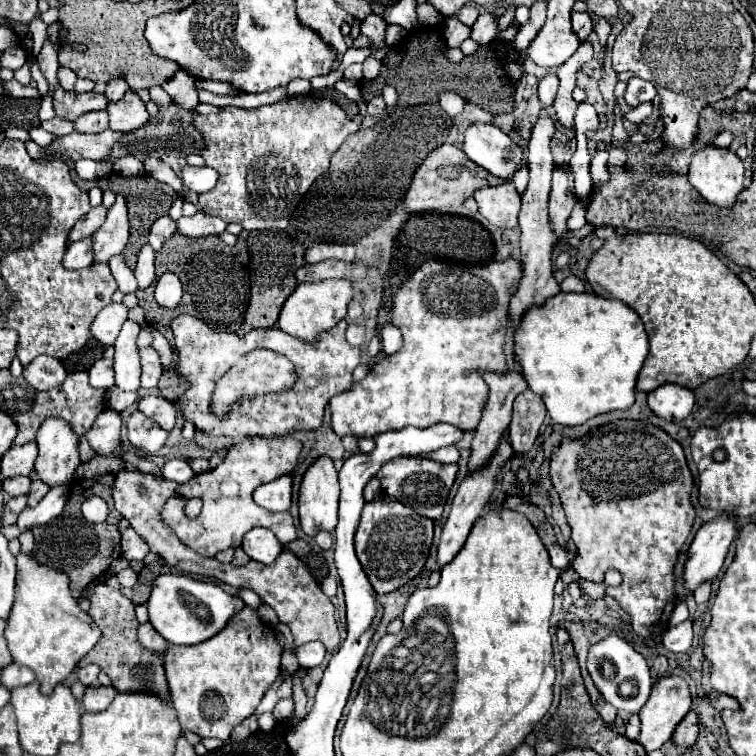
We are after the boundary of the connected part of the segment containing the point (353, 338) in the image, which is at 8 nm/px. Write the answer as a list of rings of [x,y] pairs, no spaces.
[[[349,323],[345,335],[347,335],[347,341],[349,341],[353,347],[359,347],[359,345],[363,345],[363,341],[365,341],[365,327],[363,327],[363,325],[357,325],[357,323]]]

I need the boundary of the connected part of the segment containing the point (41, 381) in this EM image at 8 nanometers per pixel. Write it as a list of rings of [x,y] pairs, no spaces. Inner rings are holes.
[[[49,355],[35,357],[29,365],[23,369],[23,377],[35,391],[49,391],[53,387],[59,387],[65,381],[65,365]]]

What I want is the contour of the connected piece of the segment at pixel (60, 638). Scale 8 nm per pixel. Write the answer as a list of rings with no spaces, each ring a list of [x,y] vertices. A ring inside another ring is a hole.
[[[17,557],[17,595],[11,617],[7,621],[5,637],[15,663],[31,667],[41,683],[43,693],[51,693],[53,687],[67,679],[77,667],[79,659],[87,655],[101,637],[101,631],[93,619],[81,611],[77,599],[71,595],[69,577],[61,571],[53,571],[41,565],[35,557]]]

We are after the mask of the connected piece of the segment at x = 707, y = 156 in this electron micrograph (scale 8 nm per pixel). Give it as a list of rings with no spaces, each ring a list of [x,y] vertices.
[[[707,145],[707,147],[699,149],[693,155],[687,177],[689,177],[689,183],[699,191],[699,195],[707,203],[717,205],[717,207],[731,209],[735,205],[735,201],[737,201],[737,195],[743,191],[743,163],[729,149],[717,149],[713,145]]]

